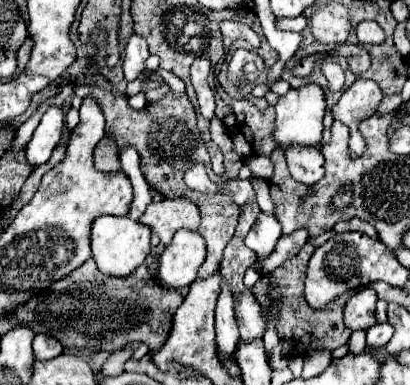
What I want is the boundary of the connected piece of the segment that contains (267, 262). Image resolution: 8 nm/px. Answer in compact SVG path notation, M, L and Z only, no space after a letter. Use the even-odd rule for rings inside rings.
M298 230L298 232L290 234L290 236L282 236L278 240L274 252L256 262L256 270L258 272L272 272L280 264L284 264L288 258L294 258L298 254L298 250L306 244L306 240L308 240L308 232L306 230Z

